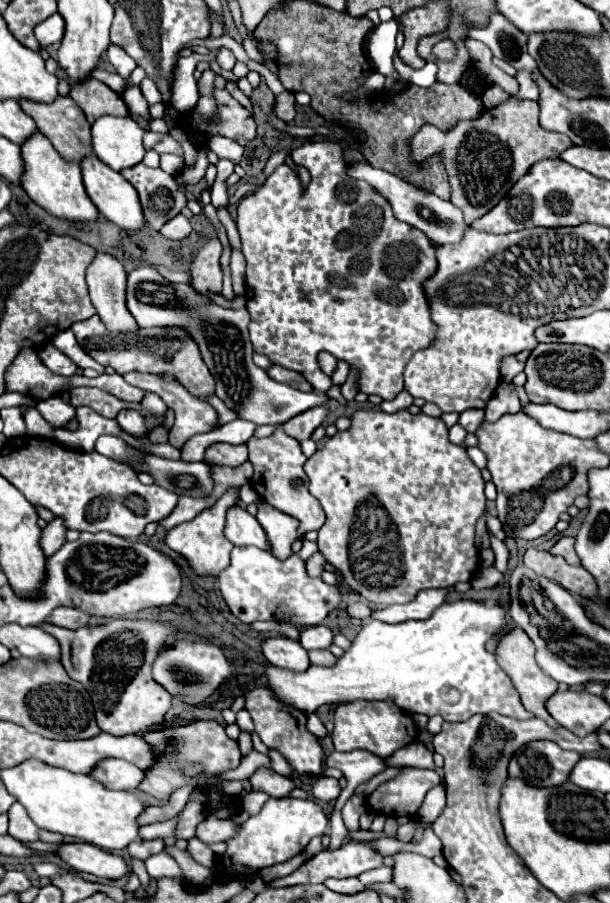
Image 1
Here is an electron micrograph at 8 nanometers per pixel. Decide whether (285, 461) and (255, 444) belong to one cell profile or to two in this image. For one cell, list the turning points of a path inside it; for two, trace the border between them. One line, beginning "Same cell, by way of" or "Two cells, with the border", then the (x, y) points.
Same cell, by way of (277, 448)

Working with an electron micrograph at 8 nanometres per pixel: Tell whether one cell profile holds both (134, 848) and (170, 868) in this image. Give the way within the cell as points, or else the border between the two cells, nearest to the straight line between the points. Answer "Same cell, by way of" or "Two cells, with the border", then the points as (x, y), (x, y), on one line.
Two cells, with the border (144, 860), (147, 860), (149, 857), (156, 855), (157, 853), (160, 853), (164, 848), (167, 848)

